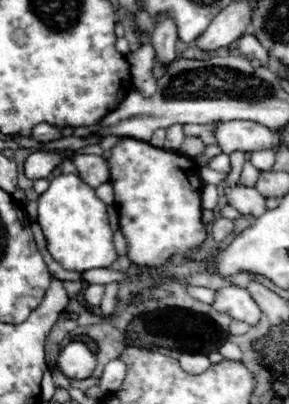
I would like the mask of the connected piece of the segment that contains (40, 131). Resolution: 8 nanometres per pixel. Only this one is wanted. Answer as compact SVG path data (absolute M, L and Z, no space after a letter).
M38 124L36 128L34 128L34 132L32 132L32 138L34 140L38 140L38 142L52 142L52 140L58 140L58 138L62 138L62 132L60 132L60 128L56 128L56 126L52 126L52 124Z

